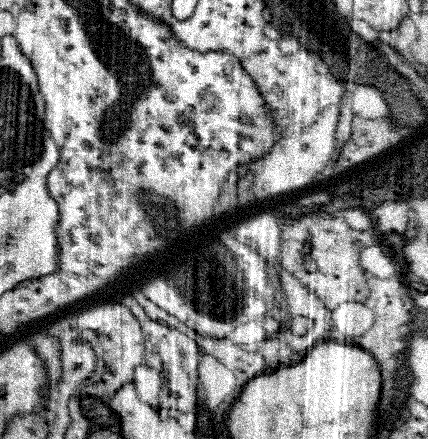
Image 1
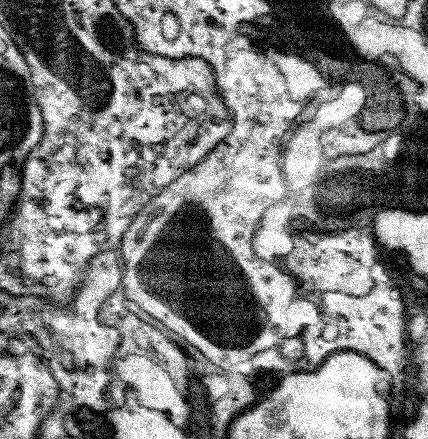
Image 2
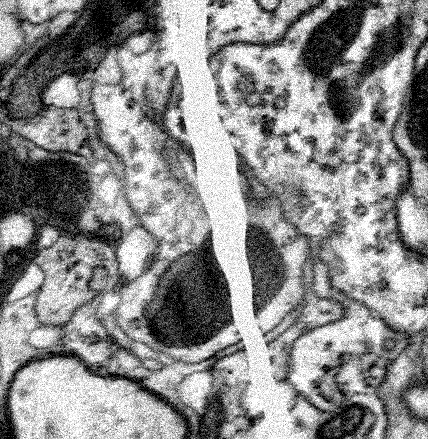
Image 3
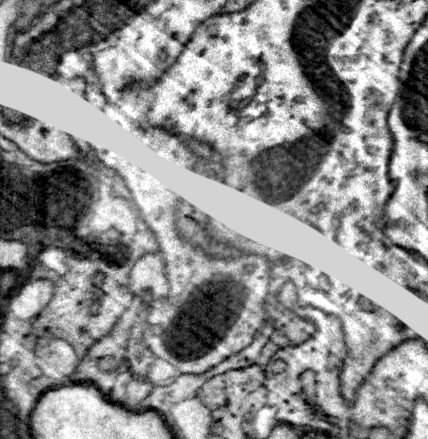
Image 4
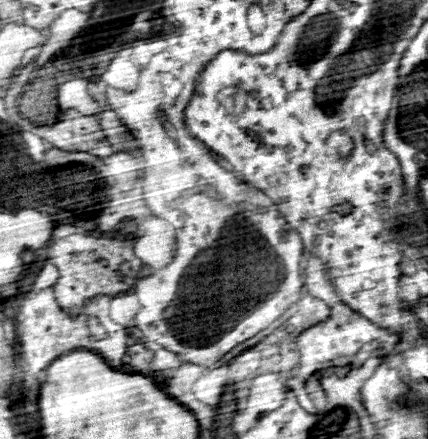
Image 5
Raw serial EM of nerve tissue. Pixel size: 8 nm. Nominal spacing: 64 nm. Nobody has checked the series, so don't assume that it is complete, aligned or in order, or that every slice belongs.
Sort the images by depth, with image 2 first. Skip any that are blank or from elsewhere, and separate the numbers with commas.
2, 5, 3, 1, 4

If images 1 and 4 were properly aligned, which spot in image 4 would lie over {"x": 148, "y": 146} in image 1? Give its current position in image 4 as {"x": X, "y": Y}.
{"x": 300, "y": 105}

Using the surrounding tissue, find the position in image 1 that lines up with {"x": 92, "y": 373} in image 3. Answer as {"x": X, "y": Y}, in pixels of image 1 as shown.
{"x": 304, "y": 358}

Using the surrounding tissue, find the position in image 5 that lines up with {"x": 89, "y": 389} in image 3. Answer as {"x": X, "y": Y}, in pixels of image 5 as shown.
{"x": 114, "y": 386}

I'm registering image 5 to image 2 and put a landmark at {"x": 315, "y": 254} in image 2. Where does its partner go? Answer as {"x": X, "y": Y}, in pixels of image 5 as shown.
{"x": 112, "y": 254}

